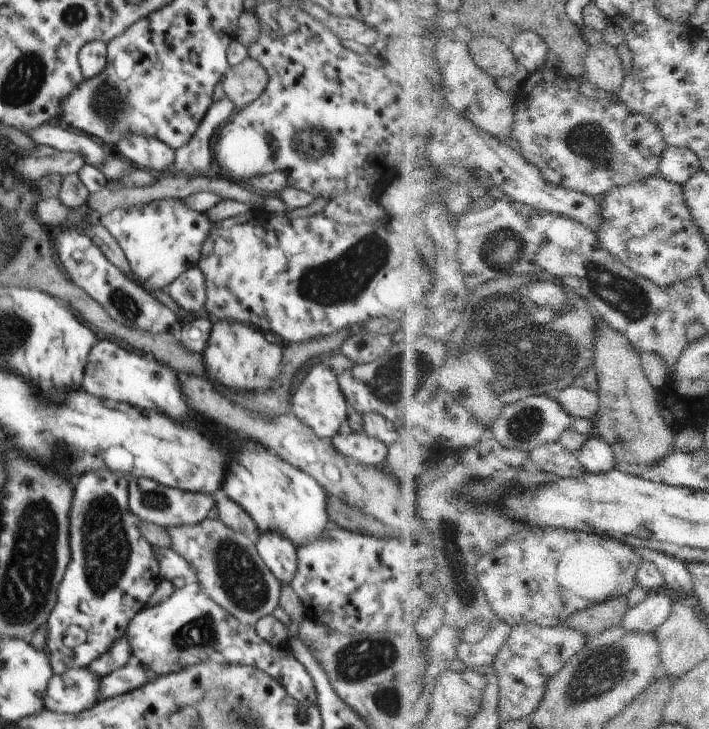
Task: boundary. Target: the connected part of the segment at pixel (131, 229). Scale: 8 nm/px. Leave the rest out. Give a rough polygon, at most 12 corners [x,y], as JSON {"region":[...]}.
{"region":[[175,198],[95,220],[133,278],[164,292],[214,224]]}

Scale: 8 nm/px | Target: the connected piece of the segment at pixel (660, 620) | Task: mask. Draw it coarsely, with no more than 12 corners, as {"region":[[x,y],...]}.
{"region":[[662,591],[628,611],[623,629],[654,633],[672,614]]}

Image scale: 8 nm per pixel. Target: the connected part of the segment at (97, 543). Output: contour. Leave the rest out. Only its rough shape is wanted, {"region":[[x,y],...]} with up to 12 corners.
{"region":[[124,476],[78,478],[45,624],[54,675],[99,659],[162,581]]}

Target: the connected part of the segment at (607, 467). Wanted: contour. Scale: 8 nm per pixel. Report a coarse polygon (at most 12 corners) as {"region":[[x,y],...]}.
{"region":[[591,438],[577,457],[595,475],[617,468],[614,447]]}

